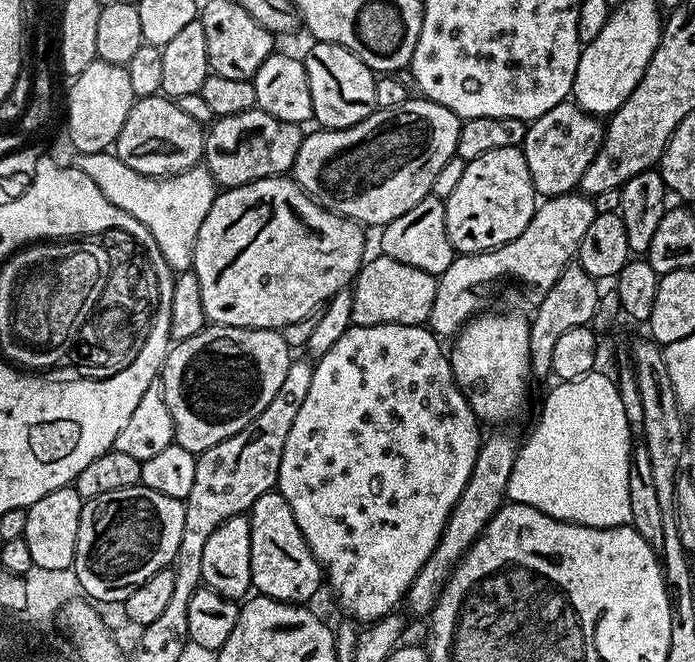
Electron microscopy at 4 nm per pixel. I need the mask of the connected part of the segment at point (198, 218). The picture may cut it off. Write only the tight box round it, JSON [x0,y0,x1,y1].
[74,151,218,273]

